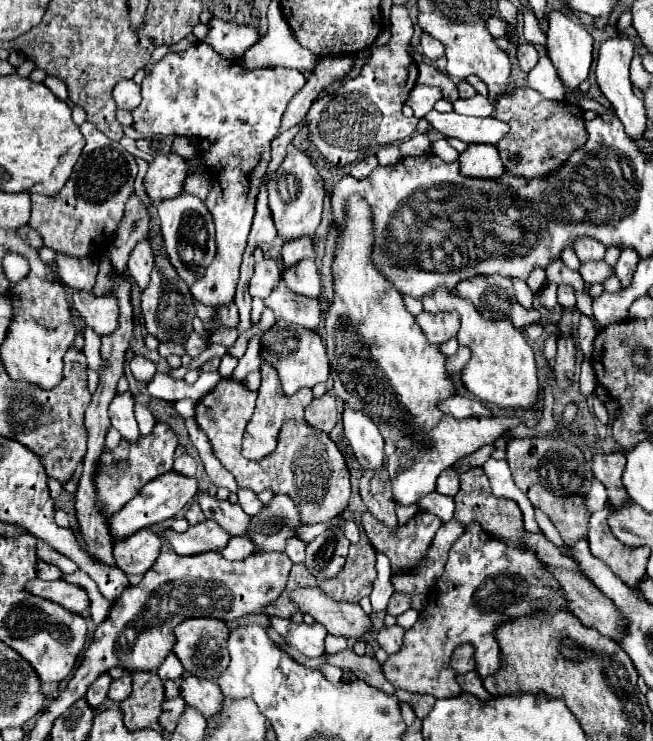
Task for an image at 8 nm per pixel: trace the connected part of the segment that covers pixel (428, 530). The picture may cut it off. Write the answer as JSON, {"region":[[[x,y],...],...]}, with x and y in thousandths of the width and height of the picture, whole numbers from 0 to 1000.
{"region":[[[559,690],[559,692],[556,692],[556,700],[553,700],[553,709],[556,709],[562,725],[568,727],[571,738],[574,738],[577,744],[590,746],[590,749],[599,754],[602,771],[614,771],[614,768],[636,765],[636,762],[648,754],[648,749],[651,749],[657,733],[660,733],[663,725],[666,725],[666,717],[675,711],[675,703],[672,703],[672,698],[666,698],[666,695],[660,695],[660,692],[639,692],[626,706],[611,709],[611,714],[608,714],[605,719],[596,719],[596,714],[593,714],[587,706],[580,706],[565,690]]]}

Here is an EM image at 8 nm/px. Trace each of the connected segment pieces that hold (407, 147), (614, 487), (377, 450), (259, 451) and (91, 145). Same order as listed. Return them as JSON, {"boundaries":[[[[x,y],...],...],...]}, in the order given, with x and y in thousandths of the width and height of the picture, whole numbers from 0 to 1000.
{"boundaries":[[[[632,182],[611,196],[614,209],[648,209],[660,204],[660,190],[654,182]]],[[[954,611],[911,614],[905,633],[908,633],[908,641],[926,652],[936,679],[963,676],[963,668],[957,665],[957,655],[951,652],[951,636],[957,636],[957,614]]],[[[528,549],[525,576],[553,630],[583,636],[590,630],[590,595],[577,574],[559,557]]],[[[412,490],[400,493],[400,509],[403,511],[400,511],[400,522],[397,522],[394,549],[391,549],[391,557],[375,579],[375,587],[372,587],[372,614],[384,614],[384,619],[391,619],[391,622],[418,611],[418,606],[424,603],[424,587],[430,584],[433,571],[440,571],[443,565],[449,565],[452,571],[467,571],[467,549],[479,541],[479,528],[473,522],[440,536],[430,528],[424,501],[418,501],[418,495]]],[[[130,163],[124,179],[133,190],[124,215],[118,217],[112,236],[100,247],[96,258],[84,266],[47,263],[47,296],[44,304],[66,320],[66,328],[87,339],[112,347],[139,344],[164,325],[164,309],[176,314],[188,296],[191,274],[204,263],[204,250],[210,239],[207,212],[185,198],[185,193],[167,188],[142,166]]]]}

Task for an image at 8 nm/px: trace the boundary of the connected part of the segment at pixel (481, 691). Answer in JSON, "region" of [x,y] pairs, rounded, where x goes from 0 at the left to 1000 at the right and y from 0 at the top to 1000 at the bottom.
{"region":[[[721,906],[721,908],[715,908],[715,911],[703,911],[703,914],[700,914],[700,922],[706,924],[709,933],[734,941],[737,946],[743,946],[743,943],[752,941],[752,938],[743,933],[743,927],[740,927],[737,914],[730,914],[730,906]]]}

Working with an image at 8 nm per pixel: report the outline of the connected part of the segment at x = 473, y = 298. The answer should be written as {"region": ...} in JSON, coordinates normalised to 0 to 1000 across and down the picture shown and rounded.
{"region":[[[764,371],[724,374],[700,385],[700,398],[718,404],[740,430],[779,430],[789,441],[804,441],[819,433],[819,417],[804,417],[783,387]]]}

